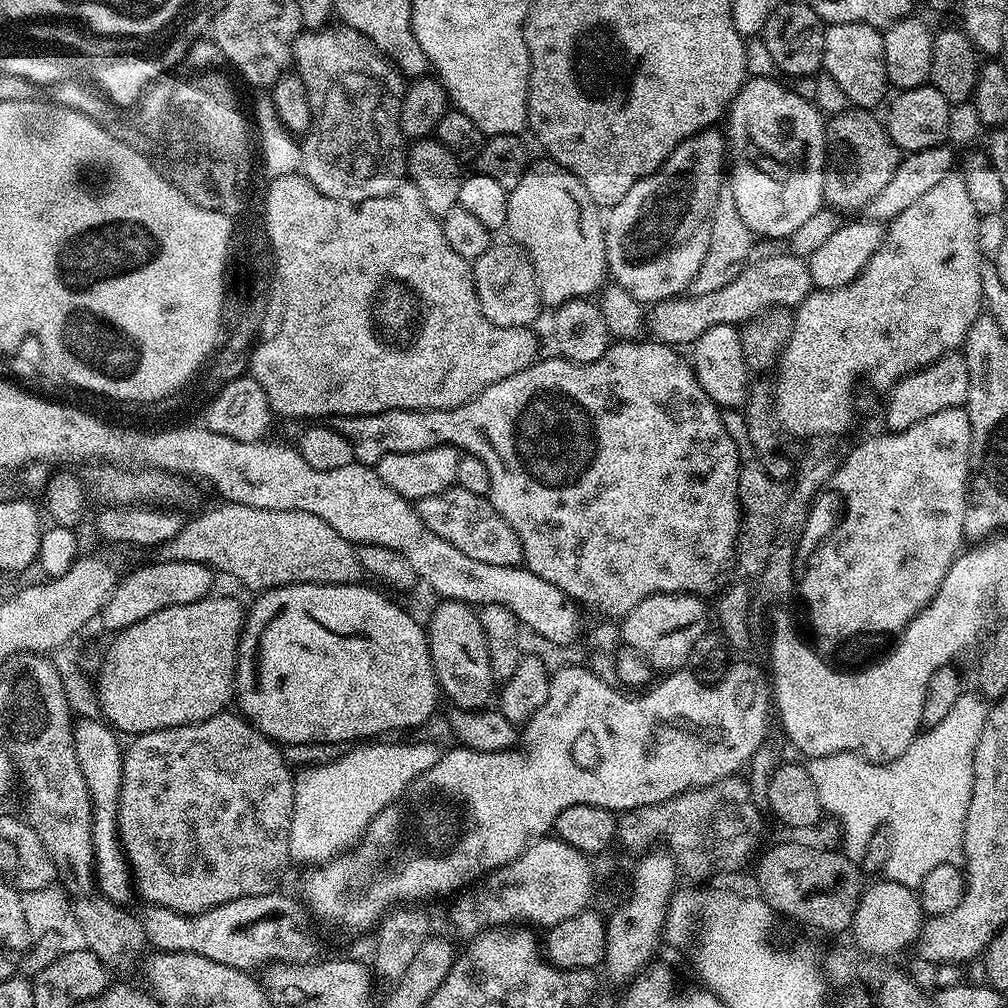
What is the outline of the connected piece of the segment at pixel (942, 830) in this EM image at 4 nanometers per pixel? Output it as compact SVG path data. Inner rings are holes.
M961 691L958 702L950 706L950 714L921 731L911 746L888 764L875 764L852 752L813 756L807 761L821 809L844 827L844 855L863 861L876 827L885 824L888 827L888 857L882 872L885 880L916 890L934 866L960 866L963 860L965 863L964 823L974 786L974 750L990 707L985 697L972 692Z

